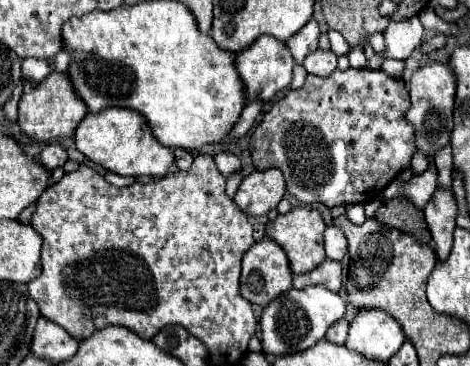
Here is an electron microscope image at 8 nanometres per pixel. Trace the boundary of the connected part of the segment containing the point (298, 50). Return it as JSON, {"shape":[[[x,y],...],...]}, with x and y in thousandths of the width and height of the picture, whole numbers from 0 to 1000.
{"shape":[[[660,52],[626,101],[617,101],[609,112],[609,128],[621,150],[621,161],[638,178],[655,145],[672,139],[677,128],[677,96],[681,96],[681,79],[677,79],[677,63],[668,52]]]}

